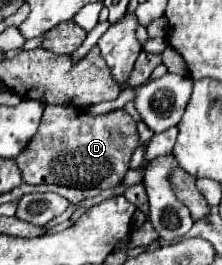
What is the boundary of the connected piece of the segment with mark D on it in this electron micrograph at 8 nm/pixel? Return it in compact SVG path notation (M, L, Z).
M46 106L36 136L28 142L28 146L18 154L16 164L22 170L22 180L26 184L60 184L70 188L112 188L118 186L124 172L128 170L130 156L138 146L138 130L136 122L128 112L114 110L102 116L92 114L72 114L66 106Z

